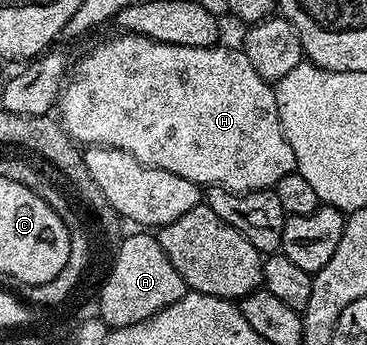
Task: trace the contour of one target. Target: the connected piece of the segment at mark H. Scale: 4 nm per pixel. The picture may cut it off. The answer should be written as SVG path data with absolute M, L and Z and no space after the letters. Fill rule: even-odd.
M129 31L118 36L122 37L110 37L107 41L100 42L95 49L88 50L79 59L78 66L75 69L73 66L69 70L62 92L56 102L56 113L60 118L62 128L65 129L70 138L86 147L107 145L113 149L123 149L131 153L136 159L140 159L143 165L172 171L172 175L180 175L200 187L219 185L232 190L234 193L251 193L257 189L273 190L274 184L280 179L284 179L284 175L295 172L292 147L288 143L280 123L278 104L274 94L275 86L260 75L256 75L256 67L252 67L252 63L248 63L248 55L244 55L241 48L180 47L179 45L169 45L163 41L154 41L150 37L142 37L138 33Z

